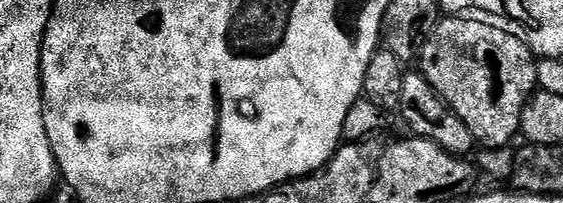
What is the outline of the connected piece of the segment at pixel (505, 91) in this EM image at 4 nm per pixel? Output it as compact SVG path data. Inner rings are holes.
M445 18L438 23L421 48L419 71L459 114L478 145L504 148L520 133L523 110L538 91L537 60L518 33L496 28L485 18L465 19L469 18Z

